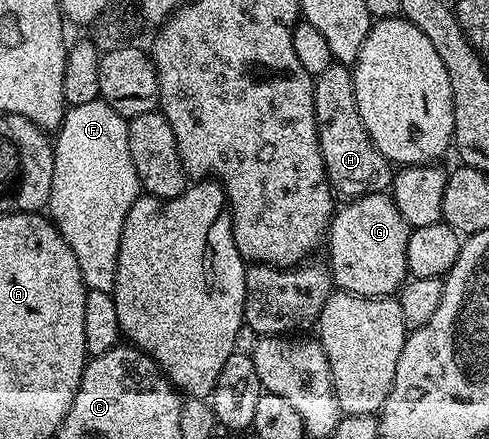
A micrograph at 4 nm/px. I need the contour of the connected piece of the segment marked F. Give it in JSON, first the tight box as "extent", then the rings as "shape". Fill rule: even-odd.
{"extent":[48,97,140,292],"shape":[[[100,97],[96,101],[88,101],[88,105],[76,105],[67,110],[62,117],[62,126],[57,128],[53,145],[54,168],[48,204],[49,218],[64,237],[68,249],[72,249],[87,288],[91,291],[113,292],[120,233],[124,229],[128,211],[140,194],[136,165],[132,165],[132,149],[128,149],[128,121]]]}

